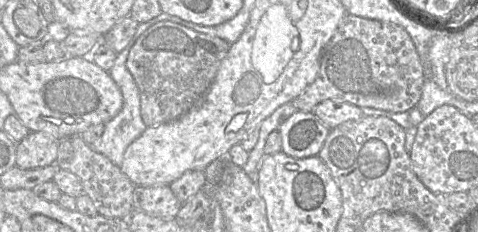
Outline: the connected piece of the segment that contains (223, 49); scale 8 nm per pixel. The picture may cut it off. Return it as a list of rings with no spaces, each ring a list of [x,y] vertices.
[[[161,21],[148,28],[132,46],[126,66],[140,93],[140,112],[147,127],[168,123],[183,116],[213,83],[231,44],[227,41]]]

